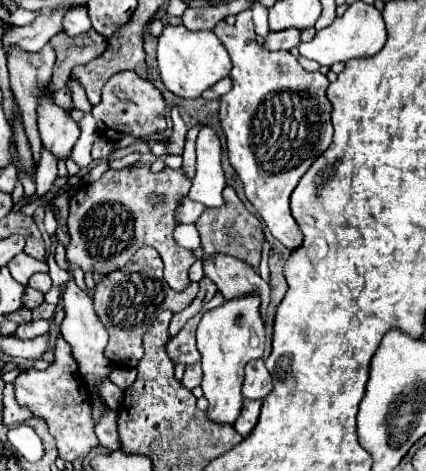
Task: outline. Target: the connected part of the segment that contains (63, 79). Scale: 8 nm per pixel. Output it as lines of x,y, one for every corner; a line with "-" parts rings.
91,28
89,32
79,34
79,36
69,36
65,32
59,32
57,36
53,36
51,44
57,52
57,62
53,68
51,86
55,90
59,90
67,84
69,74
75,66
89,64
91,60
101,56
101,52
105,52
107,38

